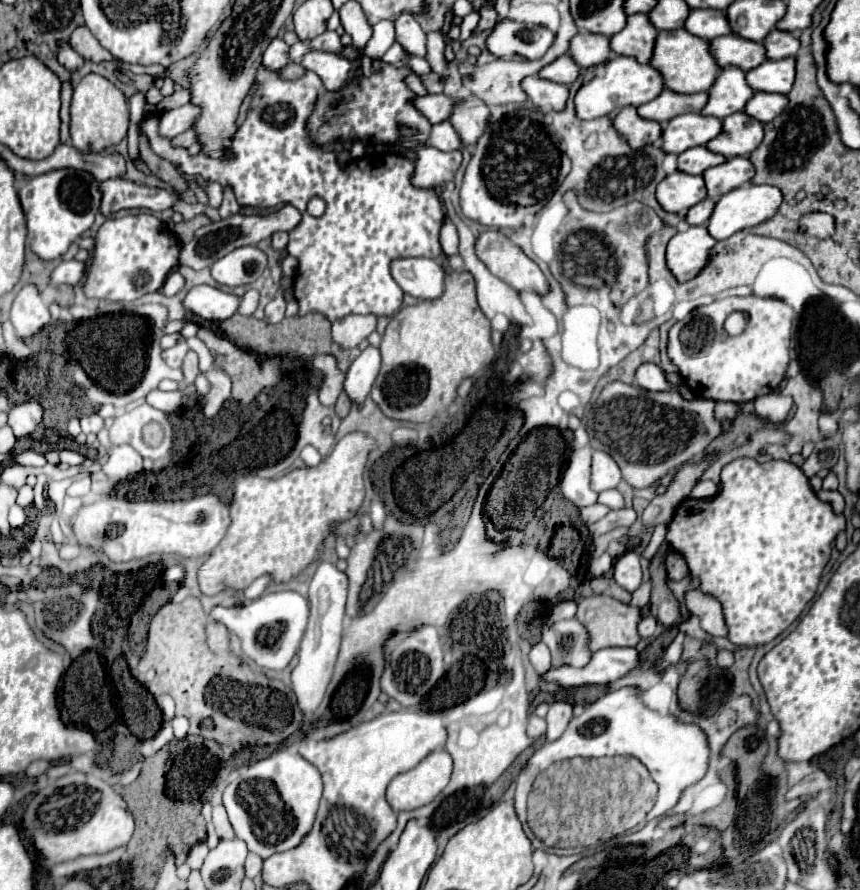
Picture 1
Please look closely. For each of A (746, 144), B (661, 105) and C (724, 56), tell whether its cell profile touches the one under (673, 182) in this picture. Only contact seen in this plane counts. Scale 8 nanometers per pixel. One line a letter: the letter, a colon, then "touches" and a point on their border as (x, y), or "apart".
A: apart
B: apart
C: apart

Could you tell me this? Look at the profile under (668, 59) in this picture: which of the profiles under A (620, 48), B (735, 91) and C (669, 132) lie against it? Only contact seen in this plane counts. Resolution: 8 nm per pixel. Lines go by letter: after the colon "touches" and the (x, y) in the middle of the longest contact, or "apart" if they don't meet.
A: touches (653, 46)
B: touches (714, 81)
C: apart

